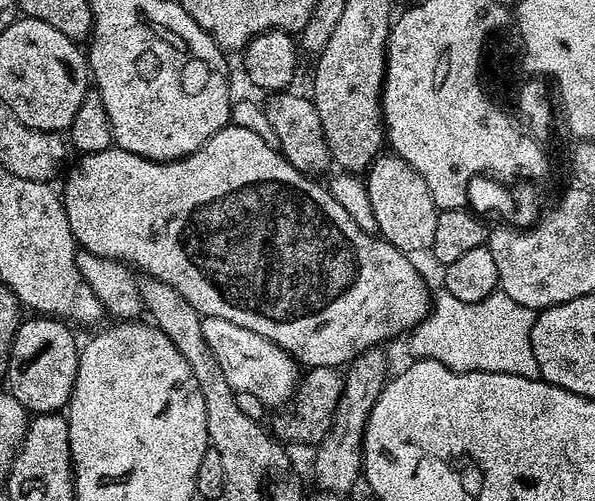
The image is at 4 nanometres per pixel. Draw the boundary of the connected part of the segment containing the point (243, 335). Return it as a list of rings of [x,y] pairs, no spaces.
[[[215,316],[203,319],[202,336],[206,339],[211,356],[220,370],[224,370],[224,378],[228,378],[235,392],[260,398],[260,402],[270,410],[278,410],[283,407],[281,404],[286,406],[291,403],[300,379],[300,365],[283,348],[260,334],[252,334],[252,330],[244,330],[244,326],[236,326],[236,322]]]

